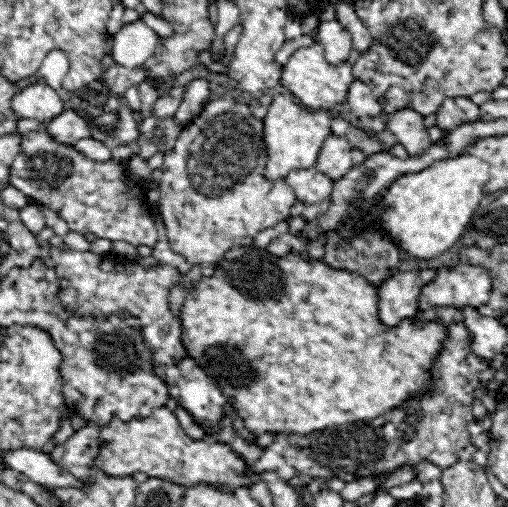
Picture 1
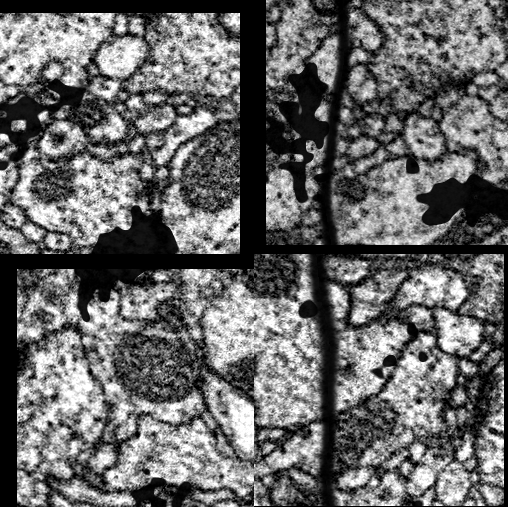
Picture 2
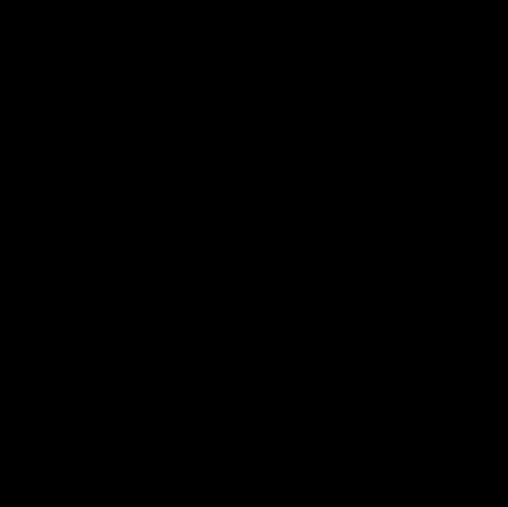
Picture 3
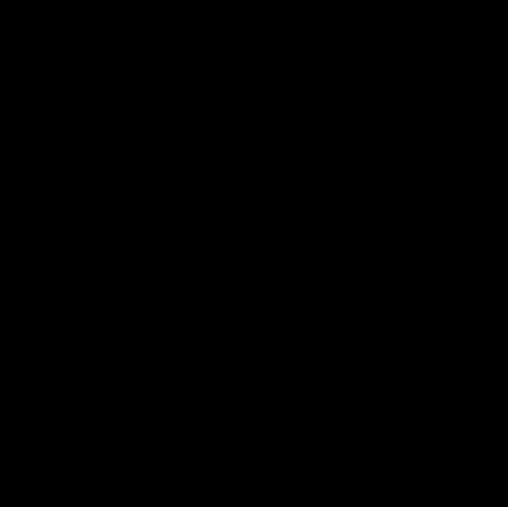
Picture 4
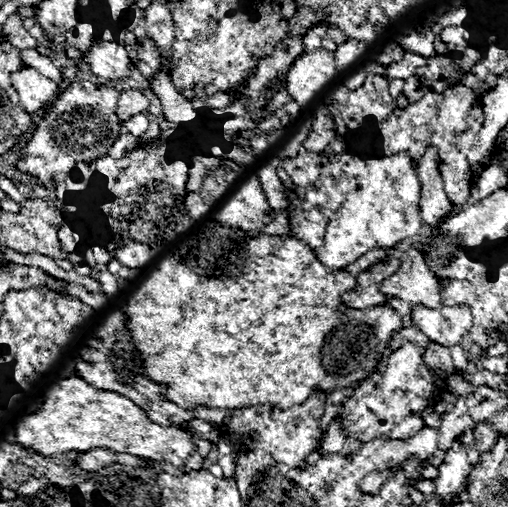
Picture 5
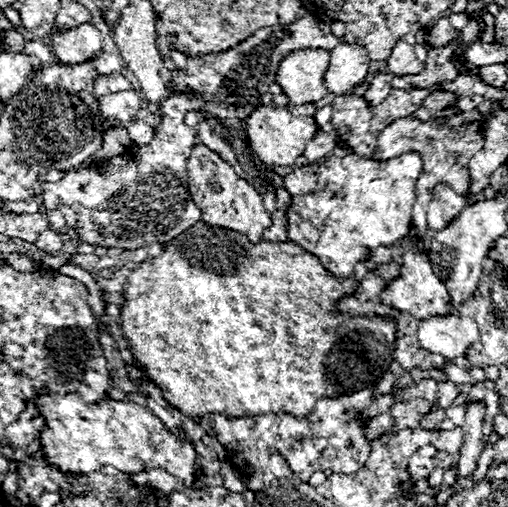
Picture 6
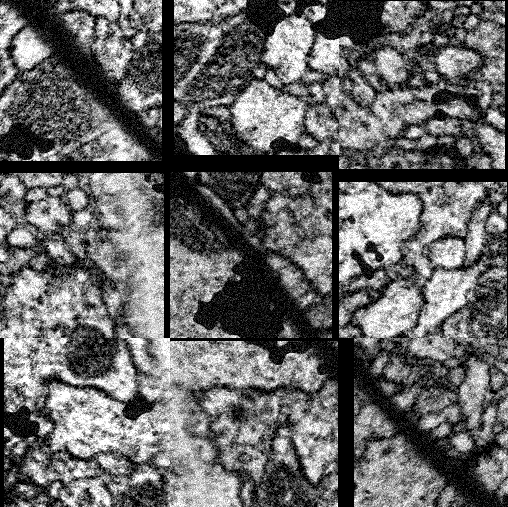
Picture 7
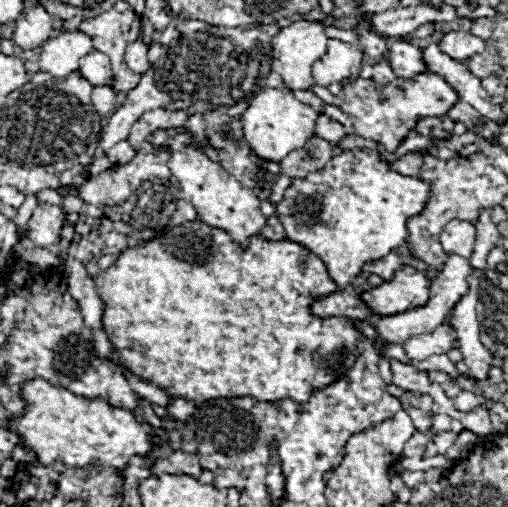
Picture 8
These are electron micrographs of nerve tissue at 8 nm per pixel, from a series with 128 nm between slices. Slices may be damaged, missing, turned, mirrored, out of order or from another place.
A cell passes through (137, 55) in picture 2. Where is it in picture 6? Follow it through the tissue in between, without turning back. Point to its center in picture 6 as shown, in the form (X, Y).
(80, 44)

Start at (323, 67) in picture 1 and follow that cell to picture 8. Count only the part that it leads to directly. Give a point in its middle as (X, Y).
(294, 51)

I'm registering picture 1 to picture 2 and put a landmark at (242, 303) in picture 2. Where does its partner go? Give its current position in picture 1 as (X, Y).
(208, 289)

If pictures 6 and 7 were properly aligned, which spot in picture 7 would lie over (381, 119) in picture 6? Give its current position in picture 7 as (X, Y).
(372, 128)

